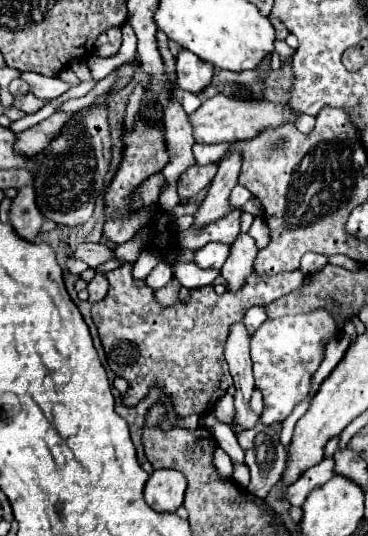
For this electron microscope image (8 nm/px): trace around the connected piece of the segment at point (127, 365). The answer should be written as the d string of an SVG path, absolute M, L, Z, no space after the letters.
M133 263L105 273L109 281L109 293L103 301L93 305L93 323L97 325L107 363L117 377L129 381L131 389L123 395L123 403L133 407L141 401L151 385L163 385L173 399L173 407L179 417L197 413L209 413L217 399L233 385L229 367L225 365L223 345L233 321L243 319L245 309L253 305L269 305L271 301L299 289L305 281L305 273L285 271L273 277L257 277L255 273L237 293L217 295L213 285L197 287L189 291L189 299L177 301L171 307L161 307L145 281L131 275Z

